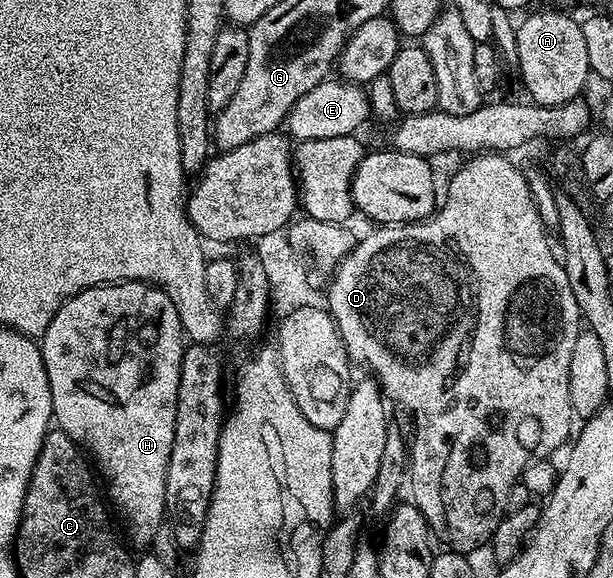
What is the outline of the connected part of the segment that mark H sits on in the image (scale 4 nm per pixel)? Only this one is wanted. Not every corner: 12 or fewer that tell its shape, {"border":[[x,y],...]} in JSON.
{"border":[[142,280],[39,337],[53,420],[145,546],[166,519],[181,355]]}

